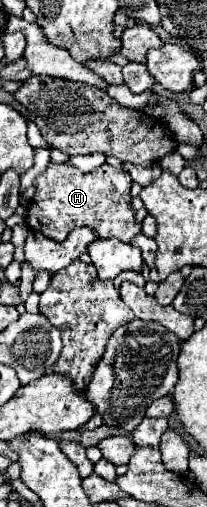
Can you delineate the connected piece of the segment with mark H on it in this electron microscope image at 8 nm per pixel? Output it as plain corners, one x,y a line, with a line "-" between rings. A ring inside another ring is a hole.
49,163
33,181
35,195
27,207
27,227
53,241
65,241
75,227
89,227
99,239
117,237
129,243
141,233
141,223
135,221
135,211
131,207
131,183
127,171
107,163
91,173
81,173
69,163

